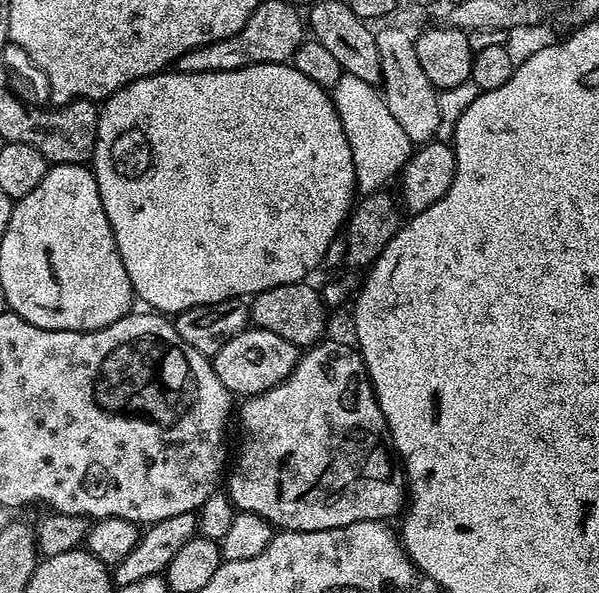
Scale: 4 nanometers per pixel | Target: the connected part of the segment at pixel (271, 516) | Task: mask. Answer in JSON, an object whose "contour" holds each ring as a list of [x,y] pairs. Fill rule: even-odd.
{"contour":[[[324,338],[316,343],[314,347],[306,348],[300,354],[299,363],[293,369],[293,373],[285,381],[278,383],[276,387],[261,395],[244,398],[242,400],[243,412],[240,415],[238,412],[237,415],[237,419],[243,422],[243,448],[239,451],[239,460],[236,461],[235,468],[233,468],[234,463],[230,468],[229,478],[225,483],[226,494],[239,511],[257,513],[261,517],[265,517],[276,528],[285,531],[337,529],[345,525],[353,525],[357,521],[373,521],[374,519],[391,521],[395,514],[398,516],[404,510],[409,498],[408,492],[405,490],[405,472],[389,450],[387,422],[379,408],[375,390],[363,364],[363,357],[350,342],[348,342],[349,344],[338,343],[337,340],[331,338]]]}

